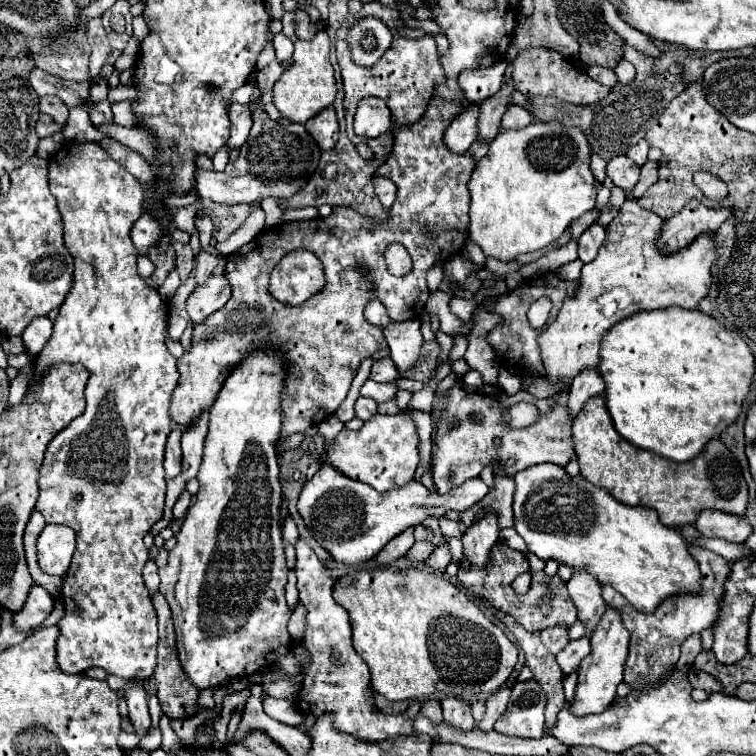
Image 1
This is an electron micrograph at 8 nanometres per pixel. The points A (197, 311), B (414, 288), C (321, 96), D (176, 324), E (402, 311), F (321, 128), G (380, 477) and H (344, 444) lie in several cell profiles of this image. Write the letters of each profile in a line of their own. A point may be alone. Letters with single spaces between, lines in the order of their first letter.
A
B E
C
D
F
G H

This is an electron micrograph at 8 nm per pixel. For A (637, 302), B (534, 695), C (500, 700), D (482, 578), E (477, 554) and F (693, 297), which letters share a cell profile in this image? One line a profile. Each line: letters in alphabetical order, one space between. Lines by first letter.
A F
B
C
D
E

